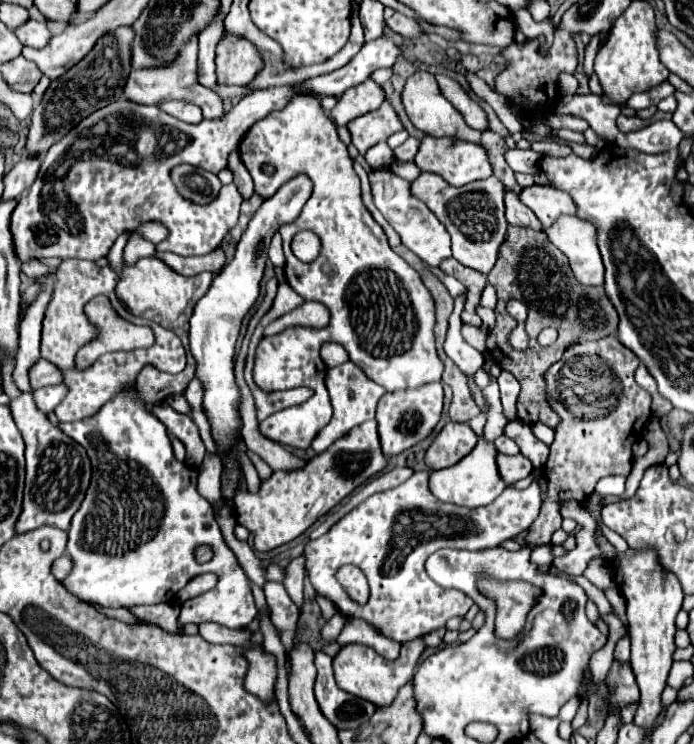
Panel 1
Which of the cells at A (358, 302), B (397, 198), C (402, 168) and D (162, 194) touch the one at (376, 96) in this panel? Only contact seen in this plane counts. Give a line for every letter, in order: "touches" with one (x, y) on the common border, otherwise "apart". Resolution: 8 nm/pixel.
A: touches (331, 120)
B: apart
C: apart
D: touches (351, 86)

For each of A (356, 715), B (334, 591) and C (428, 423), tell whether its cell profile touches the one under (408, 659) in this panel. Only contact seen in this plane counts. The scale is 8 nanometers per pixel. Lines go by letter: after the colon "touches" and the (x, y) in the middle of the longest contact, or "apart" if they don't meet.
A: touches (348, 691)
B: touches (412, 639)
C: apart

